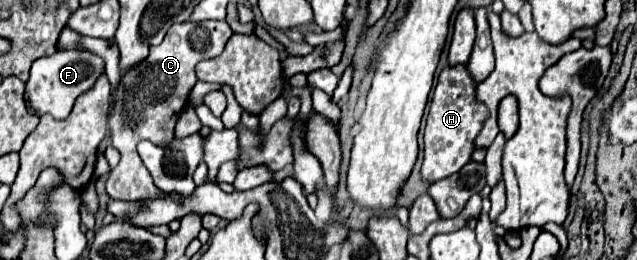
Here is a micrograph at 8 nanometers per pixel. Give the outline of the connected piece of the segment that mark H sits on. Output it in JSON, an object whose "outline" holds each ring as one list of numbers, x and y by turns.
{"outline":[[465,65,445,67,439,75,439,83,433,91,431,109,425,127,425,161,423,179,433,183,457,173,465,163,469,163,473,153,473,141,479,135,483,121,487,119,487,107,475,99,475,83,467,73]]}

